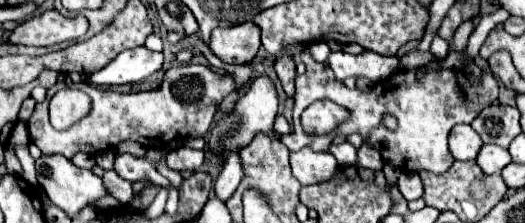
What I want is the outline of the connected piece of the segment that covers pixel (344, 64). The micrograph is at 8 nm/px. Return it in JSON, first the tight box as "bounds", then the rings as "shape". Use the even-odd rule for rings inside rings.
{"bounds":[328,52,400,84],"shape":[[[332,52],[328,58],[328,66],[334,70],[334,76],[338,80],[352,76],[352,78],[366,78],[374,84],[392,76],[398,70],[400,60],[396,56],[390,58],[374,52],[362,52],[358,56],[346,52]]]}

